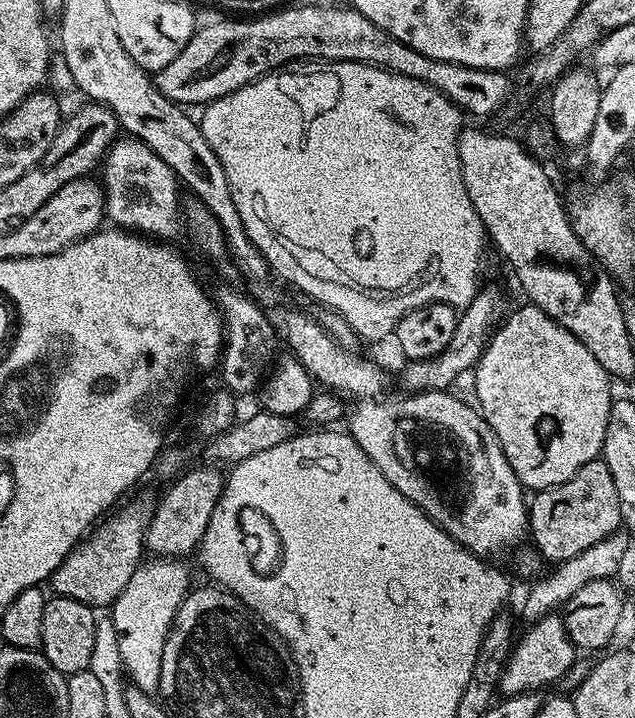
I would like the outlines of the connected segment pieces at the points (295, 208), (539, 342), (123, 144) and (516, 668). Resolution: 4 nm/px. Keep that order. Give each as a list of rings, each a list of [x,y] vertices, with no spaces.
[[[306,60],[267,72],[254,82],[212,101],[201,112],[204,113],[198,116],[200,129],[206,142],[210,142],[210,150],[218,154],[222,170],[226,170],[226,182],[230,182],[230,194],[250,242],[258,246],[268,267],[281,281],[289,280],[298,291],[325,304],[325,309],[337,312],[356,331],[361,341],[391,337],[402,317],[410,314],[410,310],[427,304],[448,304],[454,309],[463,310],[480,291],[480,263],[484,260],[486,233],[484,223],[470,202],[470,194],[466,194],[466,182],[460,165],[462,112],[454,101],[434,86],[418,78],[387,72],[374,64],[359,64],[353,60]]]
[[[528,302],[525,305],[517,312],[509,311],[503,323],[492,332],[487,348],[474,368],[475,403],[494,430],[506,454],[506,462],[510,462],[521,484],[528,490],[543,490],[574,478],[582,466],[605,451],[606,426],[614,393],[608,385],[608,371],[590,350],[586,350],[584,343],[535,304]]]
[[[120,138],[113,143],[102,161],[104,168],[104,214],[115,227],[133,234],[143,234],[161,242],[175,241],[175,236],[182,232],[182,185],[176,178],[176,172],[150,150],[141,140]]]
[[[544,615],[528,629],[528,637],[521,644],[519,641],[518,647],[504,664],[499,691],[504,692],[505,697],[519,696],[521,692],[536,692],[555,680],[563,681],[568,671],[578,663],[578,649],[568,636],[563,615]]]

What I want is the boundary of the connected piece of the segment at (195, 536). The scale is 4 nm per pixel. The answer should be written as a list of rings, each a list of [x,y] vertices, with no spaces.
[[[216,466],[203,467],[189,467],[183,474],[177,475],[169,483],[173,484],[161,498],[160,504],[158,500],[155,505],[148,532],[144,535],[147,551],[153,557],[188,558],[184,556],[191,552],[193,555],[199,549],[200,539],[206,534],[206,526],[210,526],[210,514],[214,514],[214,506],[218,506],[221,494],[226,491],[225,473]]]

